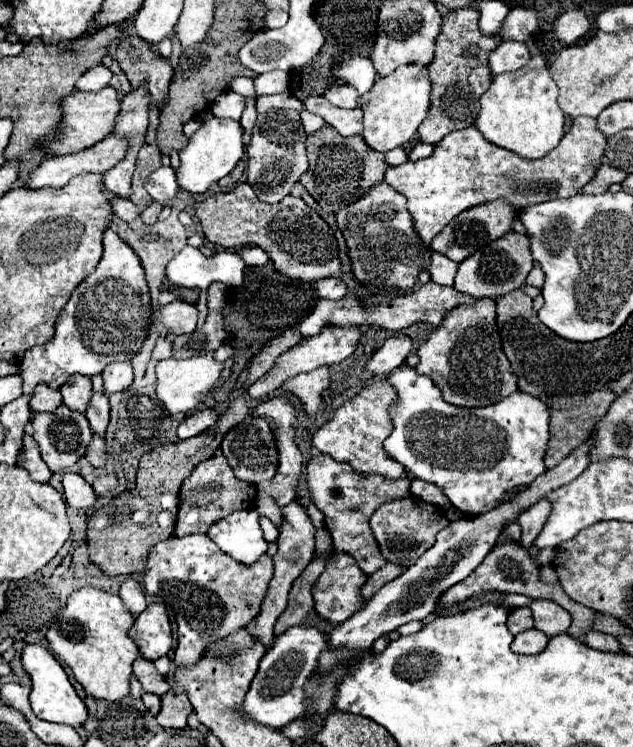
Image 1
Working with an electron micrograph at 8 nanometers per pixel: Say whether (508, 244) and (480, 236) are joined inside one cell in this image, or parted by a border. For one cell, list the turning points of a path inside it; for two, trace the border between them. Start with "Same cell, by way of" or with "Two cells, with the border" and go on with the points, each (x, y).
Two cells, with the border (458, 264), (463, 259), (474, 255), (475, 251), (485, 248), (488, 244), (491, 244), (512, 230)

